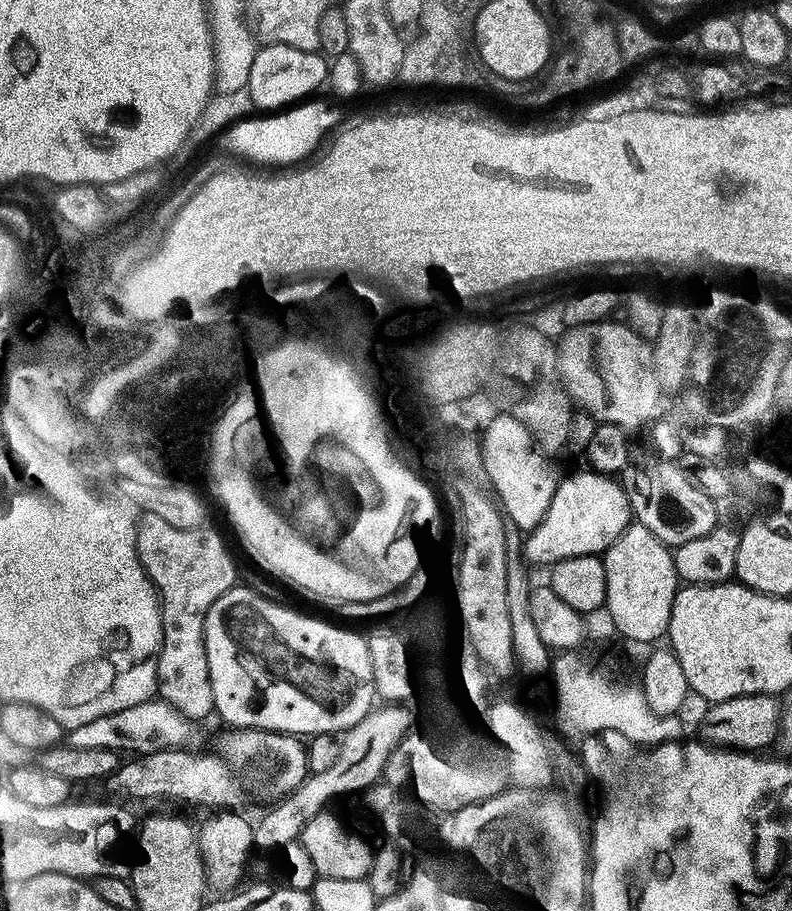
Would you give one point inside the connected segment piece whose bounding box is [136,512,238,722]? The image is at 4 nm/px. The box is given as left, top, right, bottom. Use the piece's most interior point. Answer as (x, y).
(190, 569)

